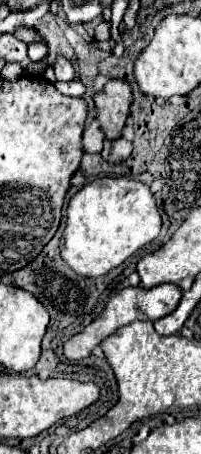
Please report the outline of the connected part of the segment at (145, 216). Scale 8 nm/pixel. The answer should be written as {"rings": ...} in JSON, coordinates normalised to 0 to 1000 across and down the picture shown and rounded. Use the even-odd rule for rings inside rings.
{"rings":[[[483,392],[413,410],[333,454],[333,498],[313,511],[303,564],[323,577],[433,612],[522,608],[612,581],[701,542],[781,524],[801,471],[741,410],[672,392]]]}

